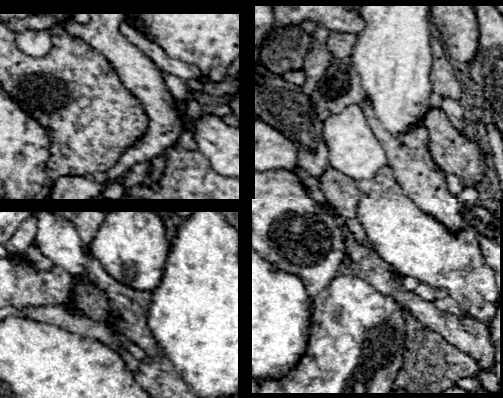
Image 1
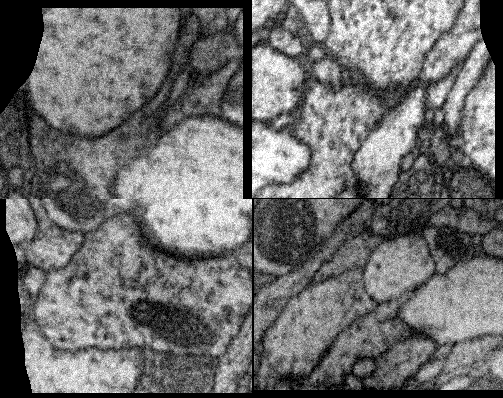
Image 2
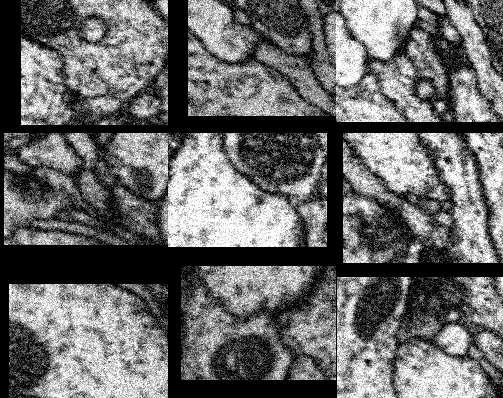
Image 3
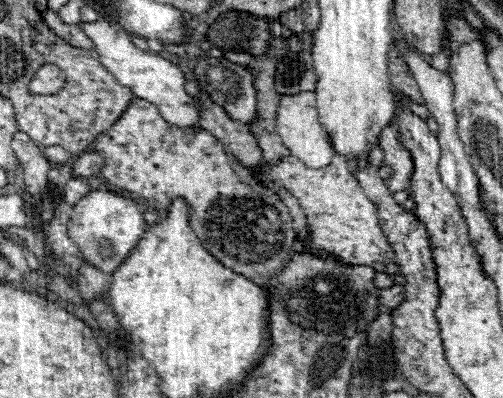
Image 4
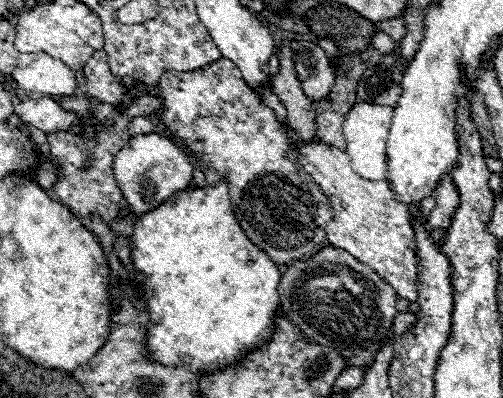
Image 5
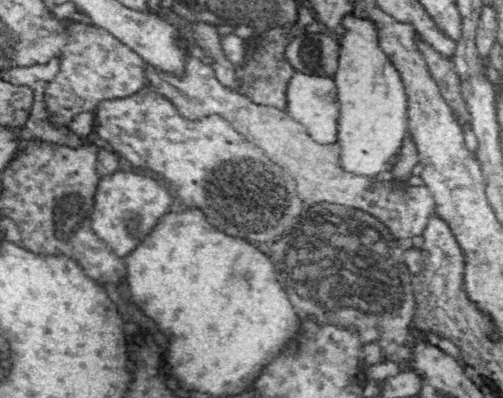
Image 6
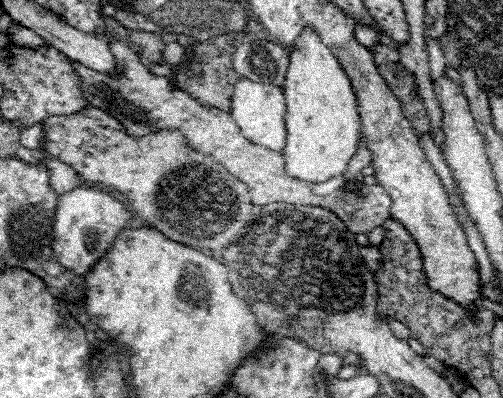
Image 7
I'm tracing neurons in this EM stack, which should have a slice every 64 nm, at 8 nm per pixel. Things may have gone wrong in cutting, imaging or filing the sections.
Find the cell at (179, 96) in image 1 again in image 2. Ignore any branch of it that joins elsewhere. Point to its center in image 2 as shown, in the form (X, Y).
(435, 99)

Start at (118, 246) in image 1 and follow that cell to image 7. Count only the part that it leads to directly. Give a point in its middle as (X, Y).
(87, 221)

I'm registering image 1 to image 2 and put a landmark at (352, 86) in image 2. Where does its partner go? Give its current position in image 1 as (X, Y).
(147, 162)

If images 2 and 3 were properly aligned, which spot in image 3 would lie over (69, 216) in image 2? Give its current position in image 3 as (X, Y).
(276, 369)

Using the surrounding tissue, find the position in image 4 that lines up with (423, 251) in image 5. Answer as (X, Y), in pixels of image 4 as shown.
(389, 221)

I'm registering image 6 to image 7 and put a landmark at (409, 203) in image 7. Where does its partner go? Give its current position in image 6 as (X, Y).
(454, 207)

